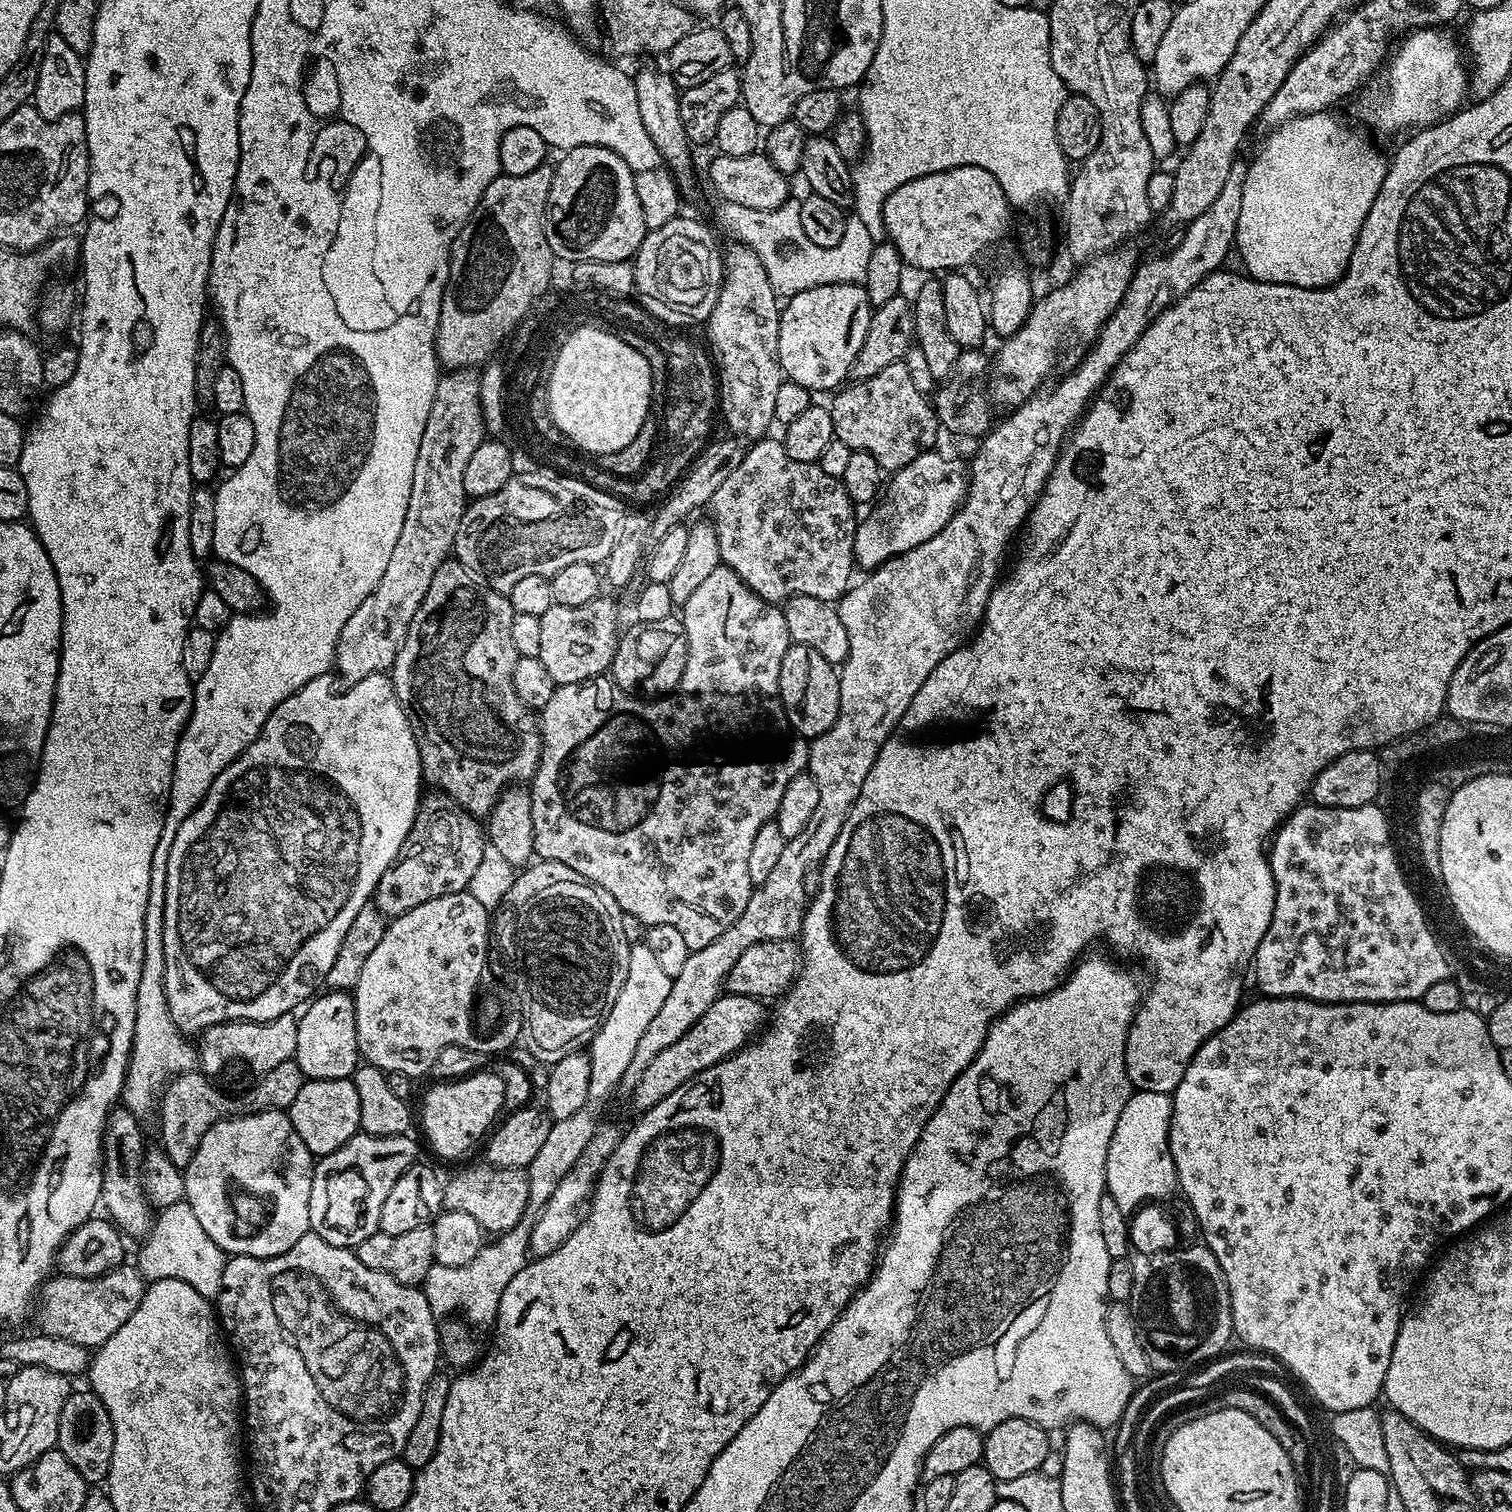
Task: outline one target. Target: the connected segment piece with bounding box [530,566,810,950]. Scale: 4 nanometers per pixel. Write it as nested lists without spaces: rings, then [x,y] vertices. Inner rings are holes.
[[[721,566],[711,572],[699,584],[698,590],[694,590],[694,594],[690,594],[688,601],[682,605],[682,612],[684,612],[682,613],[682,619],[686,630],[688,653],[686,654],[686,670],[682,670],[680,685],[676,687],[675,692],[659,698],[637,698],[635,695],[623,692],[607,675],[602,675],[597,676],[594,680],[583,680],[581,684],[559,685],[554,690],[554,694],[550,694],[550,702],[546,702],[546,706],[539,709],[538,712],[540,761],[530,781],[530,791],[532,793],[532,813],[534,814],[534,853],[539,859],[562,862],[562,866],[570,866],[570,870],[578,870],[578,874],[585,876],[589,882],[596,884],[602,890],[606,890],[606,894],[610,894],[610,898],[614,898],[614,902],[618,902],[621,912],[635,916],[645,926],[653,924],[656,928],[673,928],[680,935],[681,942],[686,946],[685,949],[691,950],[702,946],[710,946],[710,942],[714,942],[714,938],[718,938],[718,934],[726,934],[726,930],[730,930],[730,926],[734,926],[734,922],[738,922],[742,910],[746,910],[746,902],[750,902],[754,887],[750,882],[750,846],[754,846],[754,837],[758,834],[758,830],[762,830],[762,826],[775,817],[778,806],[782,802],[782,794],[786,794],[786,786],[790,786],[792,779],[801,775],[807,769],[810,744],[805,737],[797,736],[789,728],[788,719],[784,716],[784,707],[780,701],[778,674],[782,670],[782,654],[786,654],[790,643],[783,611],[777,605],[768,603],[767,600],[763,600],[761,596],[750,591],[742,582],[742,578],[738,578],[738,574],[734,574],[734,570]]]

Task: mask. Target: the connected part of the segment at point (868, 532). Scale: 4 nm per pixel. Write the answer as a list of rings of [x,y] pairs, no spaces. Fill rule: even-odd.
[[[940,450],[923,452],[914,462],[905,468],[899,468],[891,473],[886,484],[888,501],[877,510],[873,516],[859,521],[854,534],[855,563],[864,567],[864,570],[875,570],[880,565],[900,556],[904,552],[914,550],[914,546],[922,546],[934,534],[954,518],[964,502],[968,492],[969,473],[956,460],[943,456]],[[892,480],[892,481],[891,481]]]

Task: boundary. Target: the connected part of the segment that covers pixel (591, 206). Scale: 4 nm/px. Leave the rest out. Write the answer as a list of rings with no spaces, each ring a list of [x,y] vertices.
[[[578,146],[567,149],[560,161],[555,161],[552,173],[552,185],[548,195],[548,204],[544,208],[544,233],[546,242],[550,242],[553,257],[560,256],[567,262],[622,262],[632,260],[644,233],[649,231],[646,222],[642,222],[642,206],[638,203],[638,194],[634,191],[634,173],[618,154],[609,148],[598,146]]]

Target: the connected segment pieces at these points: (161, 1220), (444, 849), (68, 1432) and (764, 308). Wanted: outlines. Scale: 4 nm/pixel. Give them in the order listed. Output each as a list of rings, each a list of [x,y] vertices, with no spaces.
[[[187,1200],[174,1202],[170,1206],[159,1209],[158,1215],[152,1221],[152,1228],[148,1231],[147,1236],[143,1237],[141,1244],[144,1245],[140,1248],[140,1257],[134,1260],[135,1267],[140,1269],[140,1275],[145,1281],[178,1278],[178,1282],[186,1282],[186,1286],[194,1286],[198,1294],[202,1294],[207,1300],[215,1301],[222,1286],[222,1270],[226,1253],[218,1246],[216,1236],[210,1233],[208,1228],[203,1228],[198,1223],[198,1218],[194,1215],[194,1210],[190,1210]]]
[[[432,790],[429,796],[427,793],[420,801],[410,834],[406,834],[406,842],[402,842],[402,850],[398,850],[395,860],[378,882],[374,893],[377,910],[386,918],[395,918],[414,910],[414,906],[422,906],[422,902],[430,902],[430,898],[442,898],[442,894],[465,891],[482,859],[485,843],[486,832],[477,817],[471,816],[439,790]]]
[[[90,1390],[73,1391],[66,1406],[62,1406],[62,1418],[58,1418],[58,1438],[56,1448],[82,1474],[82,1478],[89,1486],[107,1481],[110,1462],[114,1454],[114,1426],[110,1422],[110,1414],[106,1406]]]
[[[732,242],[729,248],[723,249],[722,255],[724,280],[720,284],[718,302],[706,321],[708,340],[713,348],[711,351],[718,357],[718,412],[721,417],[724,415],[729,428],[727,431],[733,437],[755,442],[767,437],[768,427],[773,427],[774,424],[774,402],[778,395],[778,386],[782,383],[778,358],[778,330],[782,304],[776,291],[770,286],[766,266],[762,266],[758,254],[754,254],[752,248],[746,244]]]

